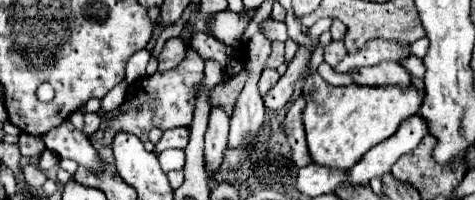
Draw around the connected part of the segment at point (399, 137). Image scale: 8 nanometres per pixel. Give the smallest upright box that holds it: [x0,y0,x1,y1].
[346,114,426,184]

